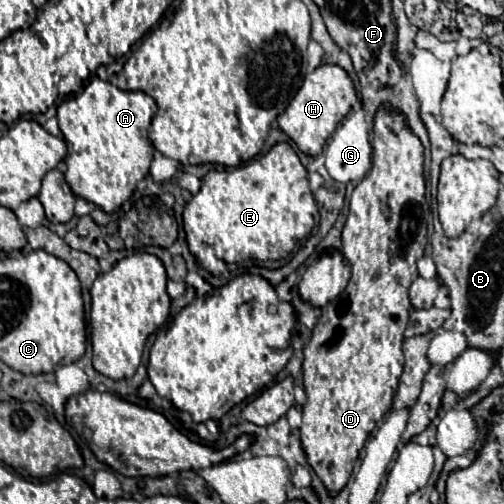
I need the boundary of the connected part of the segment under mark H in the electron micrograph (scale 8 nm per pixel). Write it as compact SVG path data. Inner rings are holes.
M323 63L315 71L305 75L301 89L297 91L289 107L277 117L277 123L281 131L285 131L303 153L319 155L323 151L327 137L335 131L337 123L351 111L355 101L357 101L355 87L347 71L339 65Z

